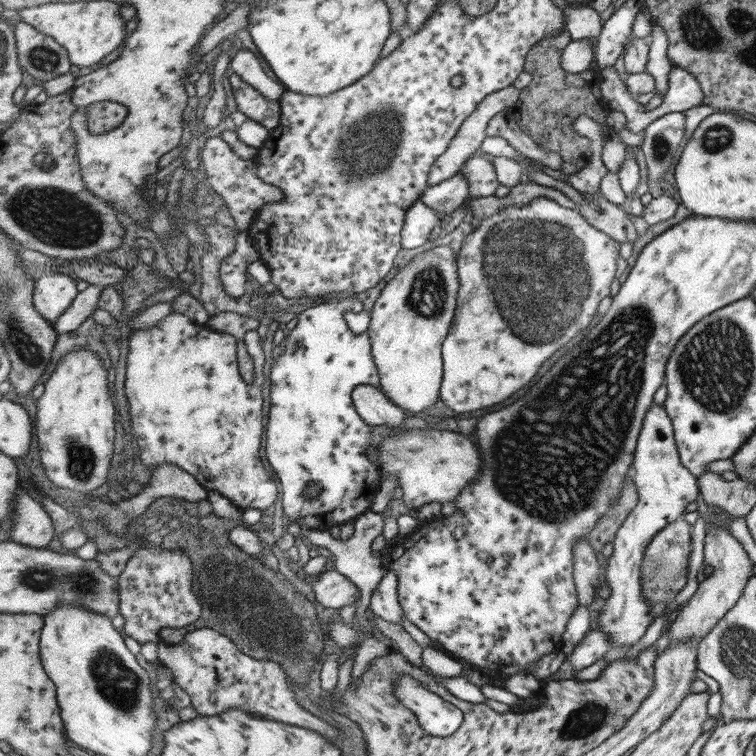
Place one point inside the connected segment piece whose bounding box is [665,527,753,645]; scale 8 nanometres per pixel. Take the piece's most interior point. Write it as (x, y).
(728, 566)

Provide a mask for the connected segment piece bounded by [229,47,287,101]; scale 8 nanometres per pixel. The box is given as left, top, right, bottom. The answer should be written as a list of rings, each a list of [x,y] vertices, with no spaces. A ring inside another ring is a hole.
[[[239,47],[238,53],[229,62],[232,70],[251,83],[265,97],[267,101],[280,101],[287,88],[282,83],[275,82],[263,68],[261,59],[255,54]]]

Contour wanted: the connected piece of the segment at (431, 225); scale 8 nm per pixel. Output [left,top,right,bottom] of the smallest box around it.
[403,204,442,249]

